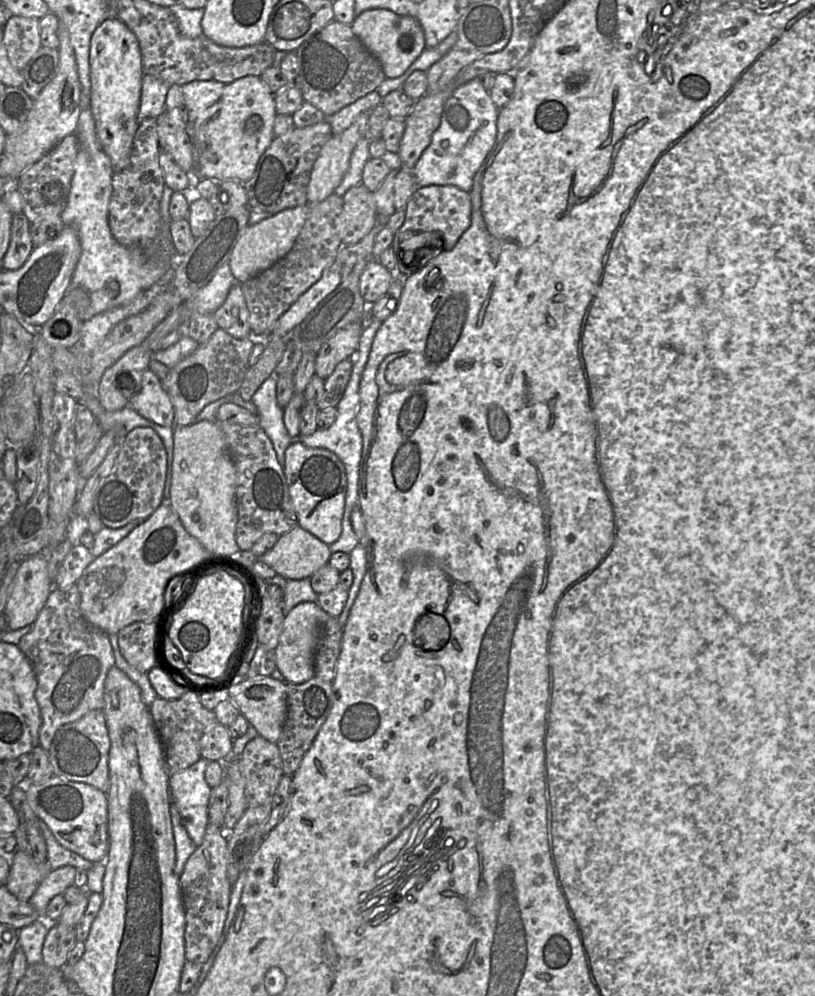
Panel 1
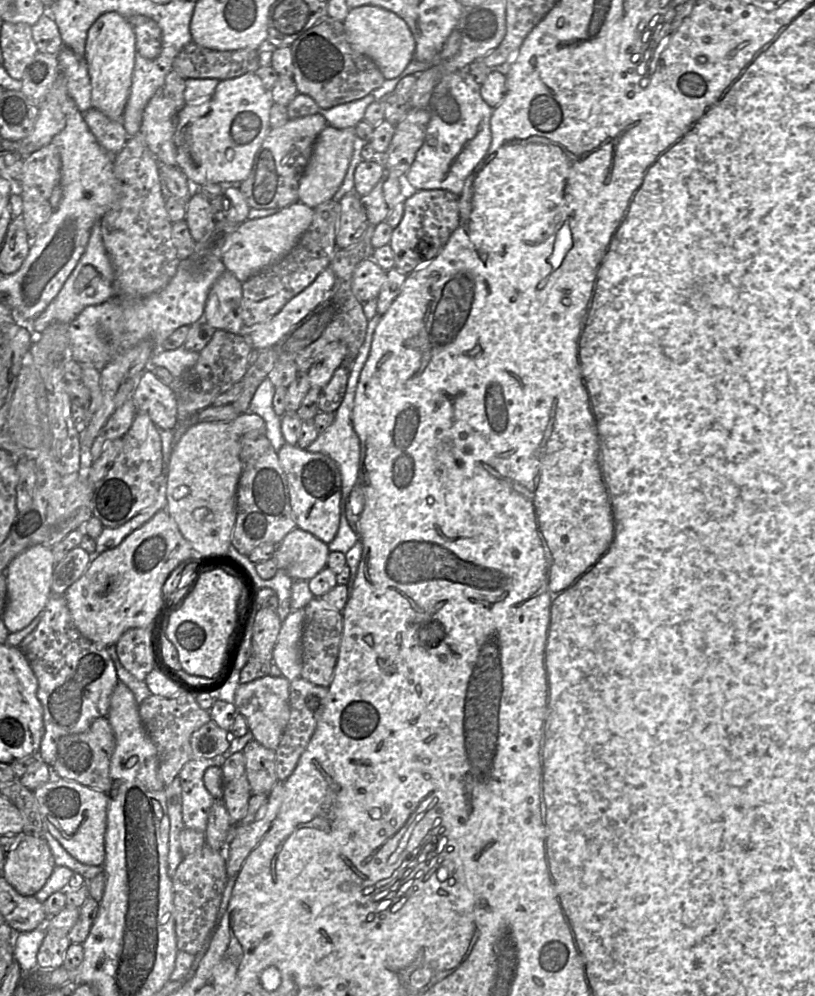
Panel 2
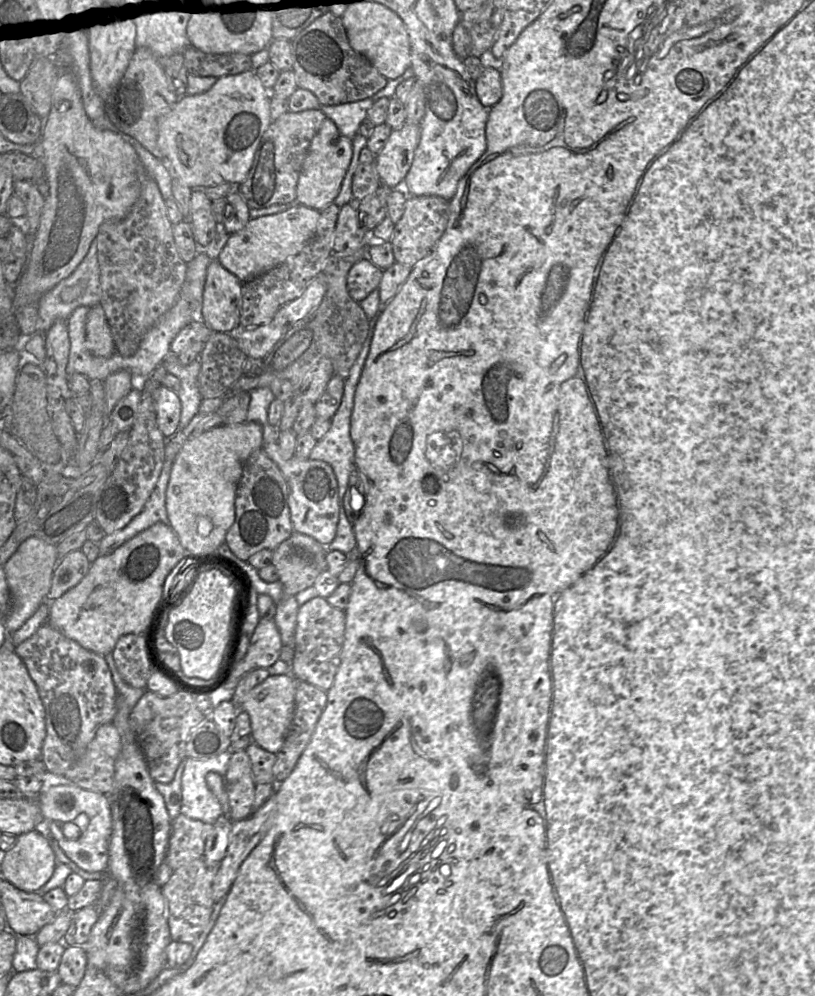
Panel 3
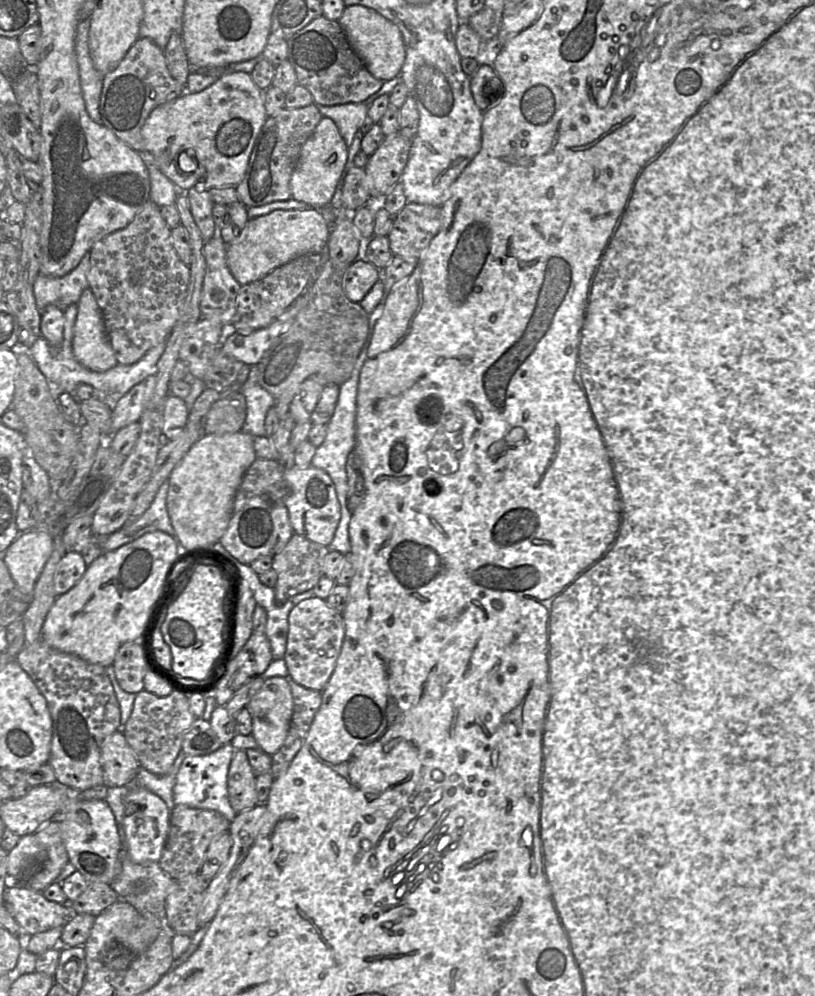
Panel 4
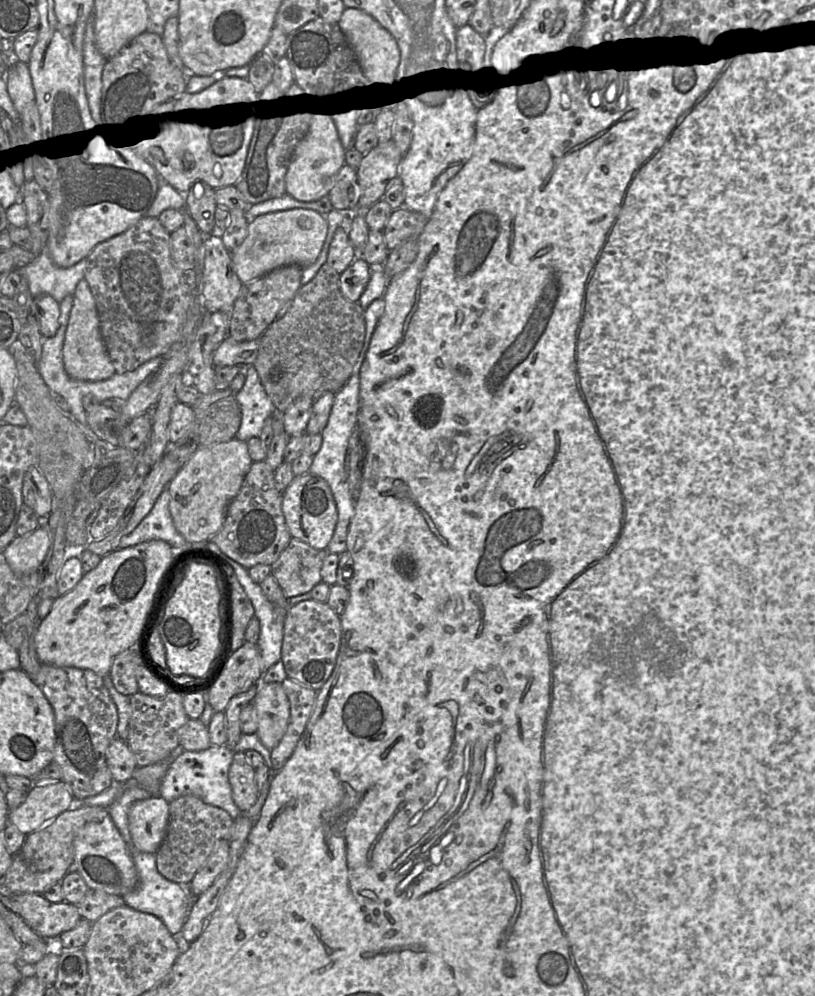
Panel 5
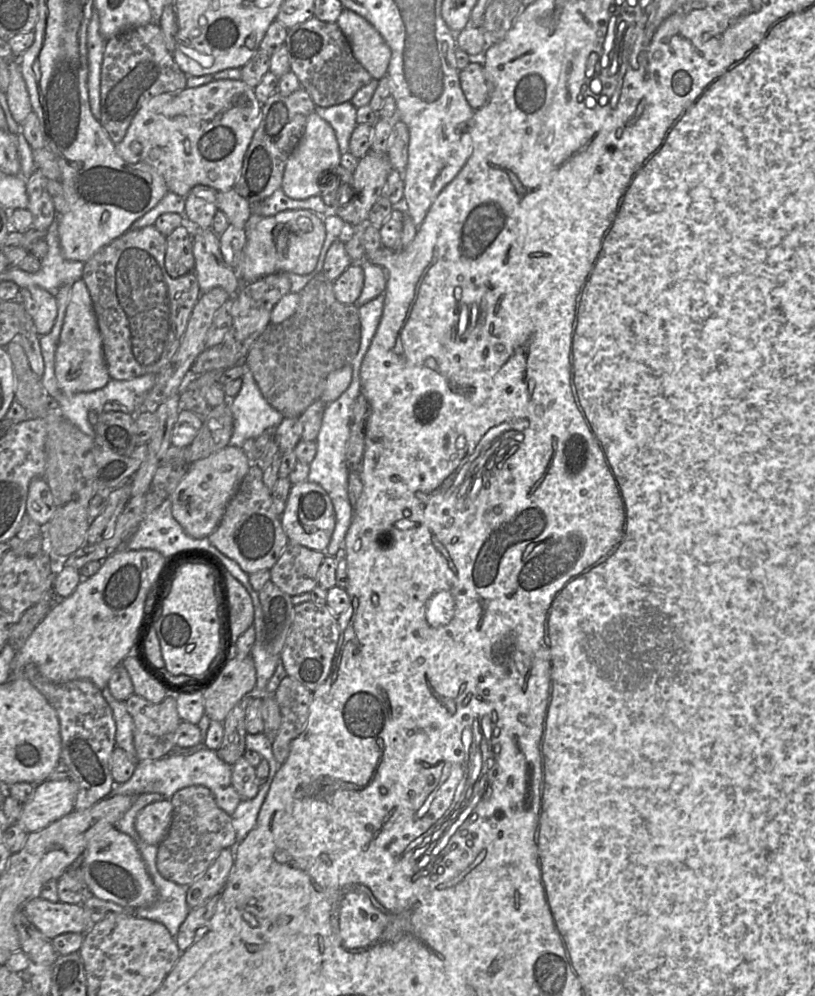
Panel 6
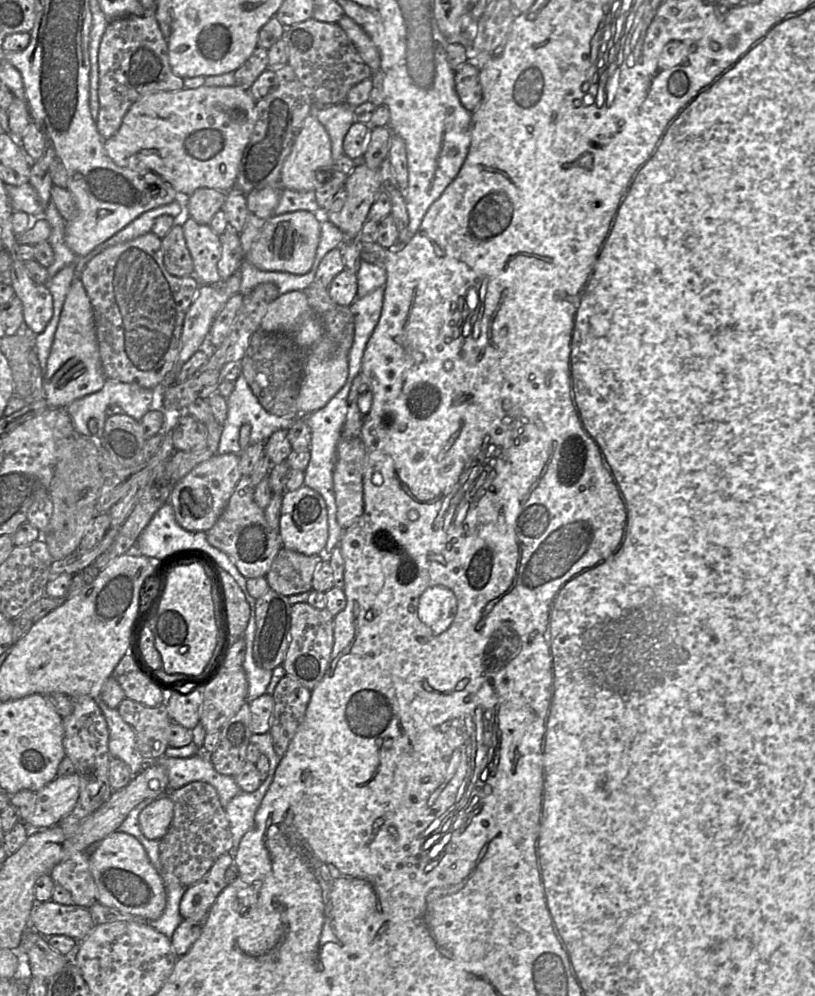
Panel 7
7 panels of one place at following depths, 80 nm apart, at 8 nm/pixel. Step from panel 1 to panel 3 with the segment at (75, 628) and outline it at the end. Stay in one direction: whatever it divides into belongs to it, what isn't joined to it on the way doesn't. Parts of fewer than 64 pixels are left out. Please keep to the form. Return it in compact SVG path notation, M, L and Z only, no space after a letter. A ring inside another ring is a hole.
M48 623L43 624L34 635L16 646L15 653L27 667L45 709L46 736L42 745L41 760L49 772L64 776L94 738L97 728L102 724L112 723L116 715L117 691L111 671L104 656L83 648Z

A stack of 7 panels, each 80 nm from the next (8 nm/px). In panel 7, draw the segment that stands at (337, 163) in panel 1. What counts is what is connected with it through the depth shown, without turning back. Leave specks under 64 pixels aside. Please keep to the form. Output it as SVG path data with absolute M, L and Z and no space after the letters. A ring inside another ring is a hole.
M309 114L283 163L280 185L299 192L314 191L318 172L324 168L333 171L333 164L330 137L318 119Z

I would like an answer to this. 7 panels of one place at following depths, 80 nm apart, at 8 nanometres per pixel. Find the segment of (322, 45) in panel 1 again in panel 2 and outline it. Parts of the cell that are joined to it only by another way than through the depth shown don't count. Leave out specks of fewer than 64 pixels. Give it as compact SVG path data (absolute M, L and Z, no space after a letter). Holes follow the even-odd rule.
M328 15L299 36L290 48L292 78L298 93L310 96L322 109L359 100L378 89L385 81L377 64L352 48L343 22Z

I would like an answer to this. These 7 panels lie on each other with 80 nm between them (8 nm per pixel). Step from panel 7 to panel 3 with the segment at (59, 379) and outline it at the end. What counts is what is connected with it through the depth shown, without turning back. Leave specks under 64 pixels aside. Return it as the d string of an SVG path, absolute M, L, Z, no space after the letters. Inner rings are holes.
M100 304L90 307L87 314L86 347L99 357L110 357L115 352L112 333Z

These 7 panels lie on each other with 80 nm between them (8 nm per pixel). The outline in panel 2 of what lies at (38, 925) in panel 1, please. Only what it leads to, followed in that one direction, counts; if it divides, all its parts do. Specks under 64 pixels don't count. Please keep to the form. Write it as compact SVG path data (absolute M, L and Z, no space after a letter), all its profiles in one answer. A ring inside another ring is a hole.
M42 927L32 931L19 932L13 940L13 957L24 974L34 971L37 967L37 953L46 935Z

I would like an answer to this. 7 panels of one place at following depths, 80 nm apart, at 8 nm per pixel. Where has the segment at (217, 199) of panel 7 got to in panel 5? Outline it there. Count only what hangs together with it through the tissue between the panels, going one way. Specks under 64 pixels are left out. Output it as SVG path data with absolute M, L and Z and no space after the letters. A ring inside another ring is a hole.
M196 182L183 194L185 194L184 210L192 217L203 235L211 235L217 208L215 189L204 182Z

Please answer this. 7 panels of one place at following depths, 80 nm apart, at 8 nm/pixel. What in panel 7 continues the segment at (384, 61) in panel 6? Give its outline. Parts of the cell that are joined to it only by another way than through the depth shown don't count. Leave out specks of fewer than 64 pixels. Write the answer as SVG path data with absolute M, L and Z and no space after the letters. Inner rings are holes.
M345 14L337 23L345 31L372 72L376 73L379 71L381 64L380 52L363 28Z

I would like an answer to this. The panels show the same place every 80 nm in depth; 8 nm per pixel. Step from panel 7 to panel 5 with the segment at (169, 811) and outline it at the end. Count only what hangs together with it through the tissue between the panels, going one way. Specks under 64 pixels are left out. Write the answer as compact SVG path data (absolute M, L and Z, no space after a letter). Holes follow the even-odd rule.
M159 795L133 802L128 811L128 826L135 847L156 853L162 844L169 821L169 803Z

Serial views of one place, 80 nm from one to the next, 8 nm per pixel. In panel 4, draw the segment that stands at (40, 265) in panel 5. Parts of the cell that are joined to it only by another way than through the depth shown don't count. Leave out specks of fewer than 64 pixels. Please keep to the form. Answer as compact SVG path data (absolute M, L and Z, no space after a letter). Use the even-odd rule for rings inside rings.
M89 252L83 256L76 268L62 277L38 274L33 292L40 313L48 305L55 305L64 313L69 305L78 303L83 290L89 287L87 280L90 267Z

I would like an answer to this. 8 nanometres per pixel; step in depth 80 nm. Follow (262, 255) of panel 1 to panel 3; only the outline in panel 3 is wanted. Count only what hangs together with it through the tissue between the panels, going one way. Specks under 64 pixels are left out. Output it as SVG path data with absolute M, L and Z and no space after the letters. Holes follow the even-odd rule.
M297 204L277 214L250 219L242 230L228 237L217 251L217 260L242 283L247 282L298 254L314 237L319 217L320 211Z

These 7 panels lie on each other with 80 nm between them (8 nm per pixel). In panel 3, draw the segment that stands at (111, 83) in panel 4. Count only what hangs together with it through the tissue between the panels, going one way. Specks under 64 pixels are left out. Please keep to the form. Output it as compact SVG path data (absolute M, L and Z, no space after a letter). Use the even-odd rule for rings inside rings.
M139 47L134 51L115 91L104 101L104 112L117 132L139 142L157 159L162 160L163 155L158 145L158 121L178 100L163 66L150 50Z

